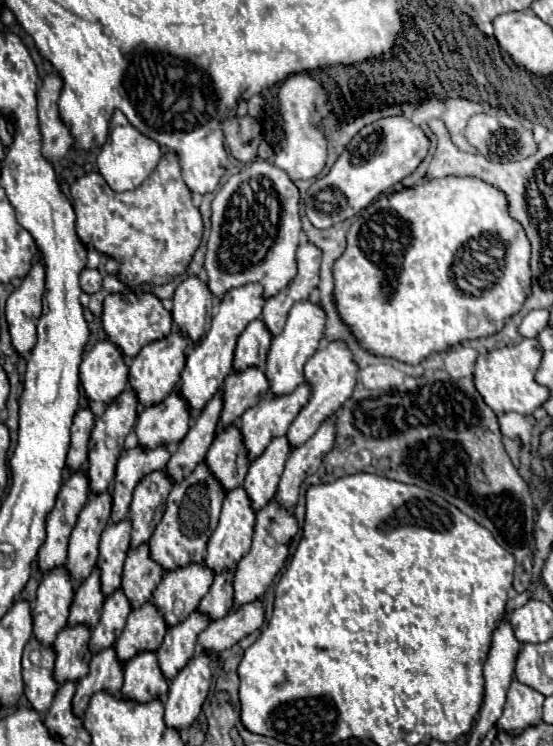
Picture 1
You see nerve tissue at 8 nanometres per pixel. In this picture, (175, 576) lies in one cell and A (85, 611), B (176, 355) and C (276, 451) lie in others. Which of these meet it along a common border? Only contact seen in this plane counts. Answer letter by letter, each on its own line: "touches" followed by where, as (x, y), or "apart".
A: apart
B: apart
C: apart

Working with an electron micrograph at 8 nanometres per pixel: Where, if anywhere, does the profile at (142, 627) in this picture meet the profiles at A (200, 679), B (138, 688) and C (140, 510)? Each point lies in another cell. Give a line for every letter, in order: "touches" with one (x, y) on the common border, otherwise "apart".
A: apart
B: touches (137, 654)
C: apart

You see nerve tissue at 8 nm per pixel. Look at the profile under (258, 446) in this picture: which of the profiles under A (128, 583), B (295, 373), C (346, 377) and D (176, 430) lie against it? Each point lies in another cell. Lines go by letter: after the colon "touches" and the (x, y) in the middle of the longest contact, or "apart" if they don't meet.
A: apart
B: touches (287, 393)
C: touches (301, 408)
D: apart

